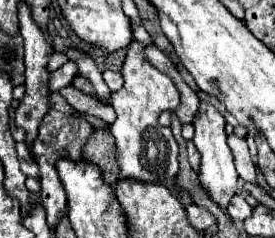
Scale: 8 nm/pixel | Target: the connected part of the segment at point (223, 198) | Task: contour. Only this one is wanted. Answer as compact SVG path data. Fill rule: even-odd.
M200 103L200 115L194 119L194 127L196 127L196 135L194 135L194 145L200 151L200 183L204 187L204 191L208 193L208 197L228 215L228 203L232 199L232 195L238 189L238 173L234 169L234 159L230 153L230 147L226 143L226 121L224 117L210 105L210 103Z

